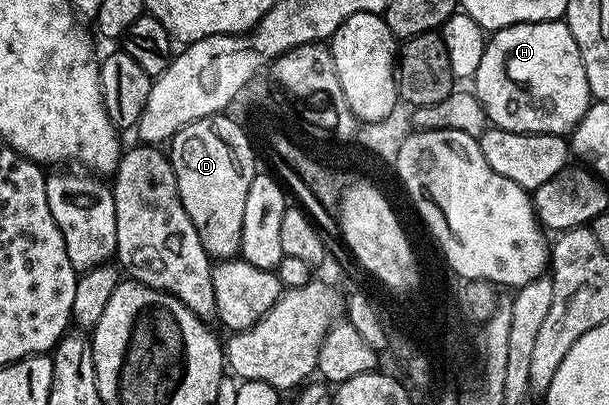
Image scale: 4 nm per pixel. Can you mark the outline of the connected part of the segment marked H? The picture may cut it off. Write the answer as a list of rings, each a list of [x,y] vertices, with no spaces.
[[[564,19],[496,29],[486,39],[483,59],[479,62],[479,70],[475,70],[471,88],[483,106],[488,123],[512,132],[565,136],[573,132],[591,103],[583,58],[579,58],[579,46],[575,46],[575,38],[571,38],[571,30]]]

